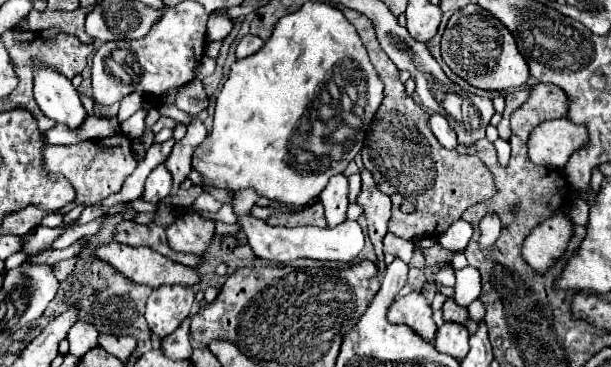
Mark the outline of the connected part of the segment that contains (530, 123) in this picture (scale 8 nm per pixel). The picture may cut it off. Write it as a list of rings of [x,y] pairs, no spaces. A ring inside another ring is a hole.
[[[536,84],[530,90],[530,98],[512,114],[512,132],[528,142],[530,132],[544,120],[564,118],[568,112],[568,96],[554,84]]]

